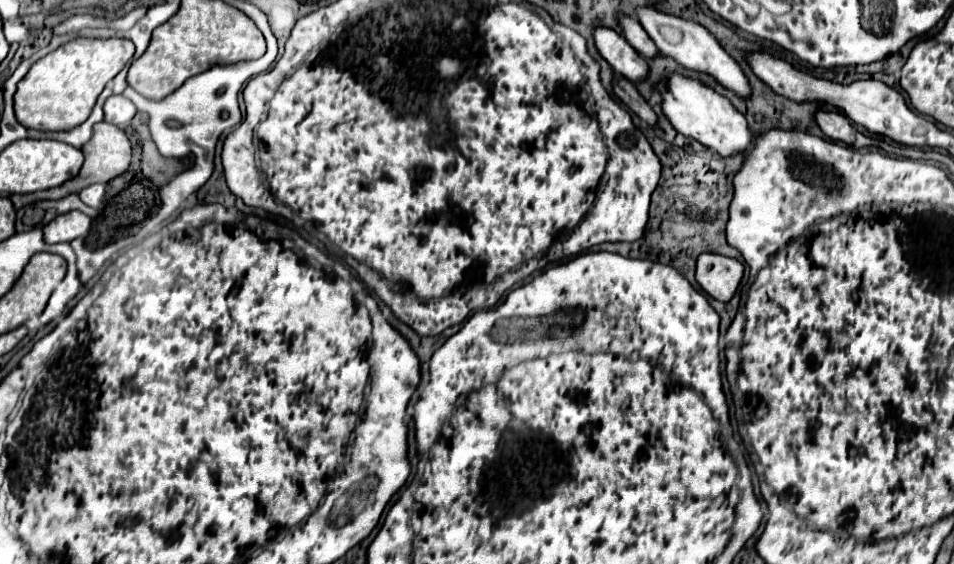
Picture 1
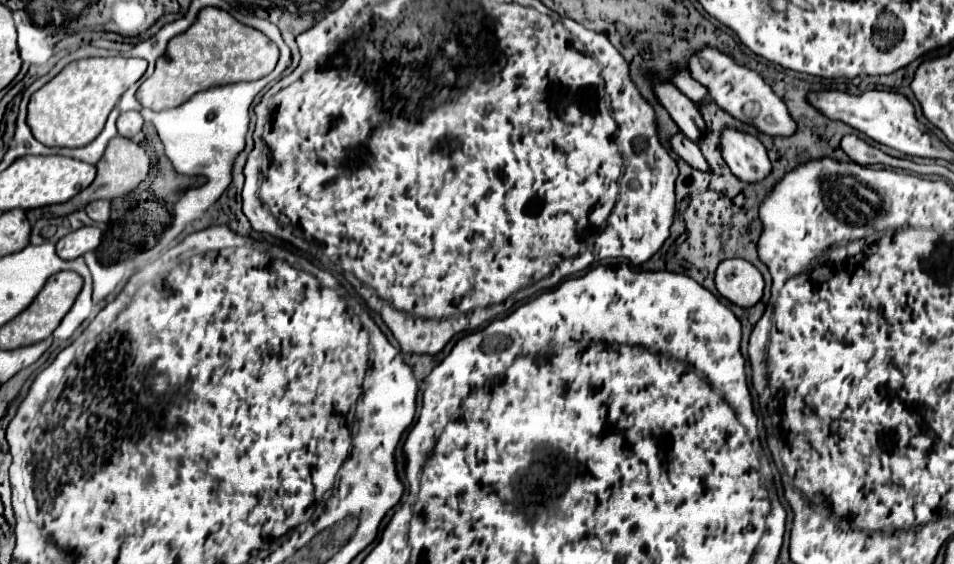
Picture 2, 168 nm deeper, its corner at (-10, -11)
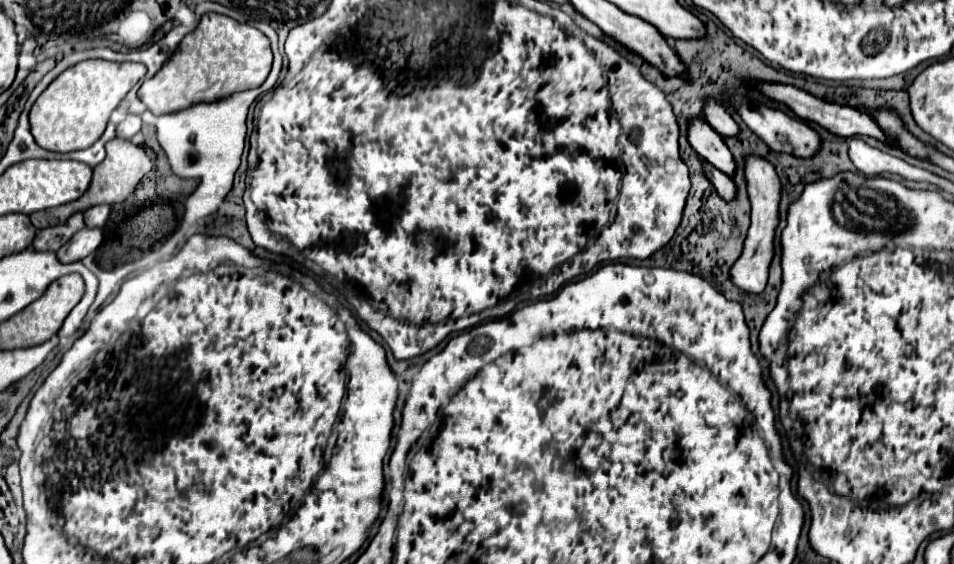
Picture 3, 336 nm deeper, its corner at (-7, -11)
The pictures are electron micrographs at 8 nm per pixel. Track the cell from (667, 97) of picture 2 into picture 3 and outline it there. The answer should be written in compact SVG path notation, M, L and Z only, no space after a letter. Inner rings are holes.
M691 118L687 124L687 132L689 132L687 136L689 144L703 160L711 162L713 166L717 166L721 172L729 176L735 172L733 156L725 146L721 134L715 132L703 118Z

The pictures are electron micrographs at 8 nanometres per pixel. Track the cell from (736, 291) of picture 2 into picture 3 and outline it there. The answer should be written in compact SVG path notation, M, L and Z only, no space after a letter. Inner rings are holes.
M745 156L745 180L747 180L747 192L751 200L751 226L749 234L745 238L743 254L735 260L735 264L729 270L731 282L747 292L747 294L761 294L767 284L767 272L769 272L769 262L773 258L773 234L777 226L777 206L779 206L779 194L781 194L781 182L777 178L777 172L771 162L767 162L761 156Z

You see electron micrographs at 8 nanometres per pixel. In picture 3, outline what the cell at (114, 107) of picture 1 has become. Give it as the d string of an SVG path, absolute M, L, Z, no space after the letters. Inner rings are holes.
M129 114L121 124L117 124L117 138L133 138L141 130L141 118L135 114Z

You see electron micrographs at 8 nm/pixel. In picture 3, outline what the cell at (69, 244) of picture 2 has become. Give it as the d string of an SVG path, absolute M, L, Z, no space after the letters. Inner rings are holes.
M83 228L65 246L57 250L57 258L65 264L83 260L101 244L101 240L103 240L101 228Z

